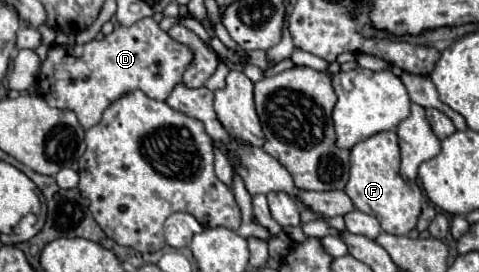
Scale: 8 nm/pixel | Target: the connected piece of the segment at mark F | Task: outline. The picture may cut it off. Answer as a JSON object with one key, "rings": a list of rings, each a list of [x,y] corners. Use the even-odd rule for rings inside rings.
{"rings":[[[377,133],[351,149],[351,177],[345,187],[345,193],[351,197],[355,207],[363,213],[375,215],[381,229],[391,235],[407,235],[411,229],[415,229],[423,201],[421,189],[399,175],[399,161],[397,133]]]}

